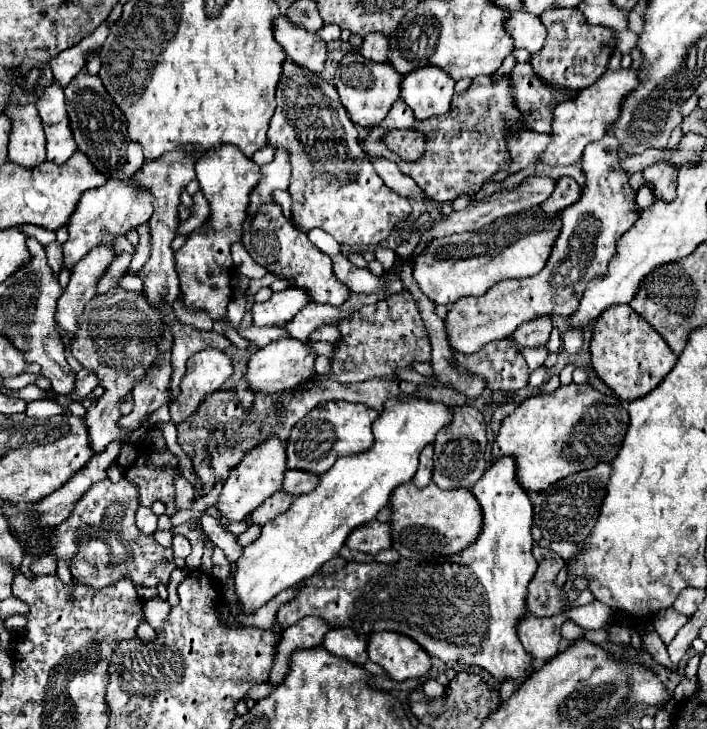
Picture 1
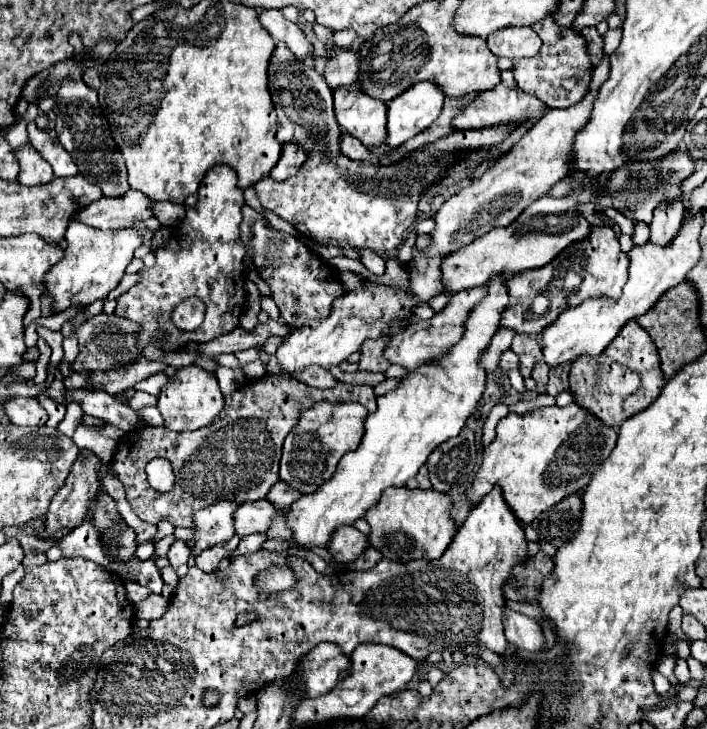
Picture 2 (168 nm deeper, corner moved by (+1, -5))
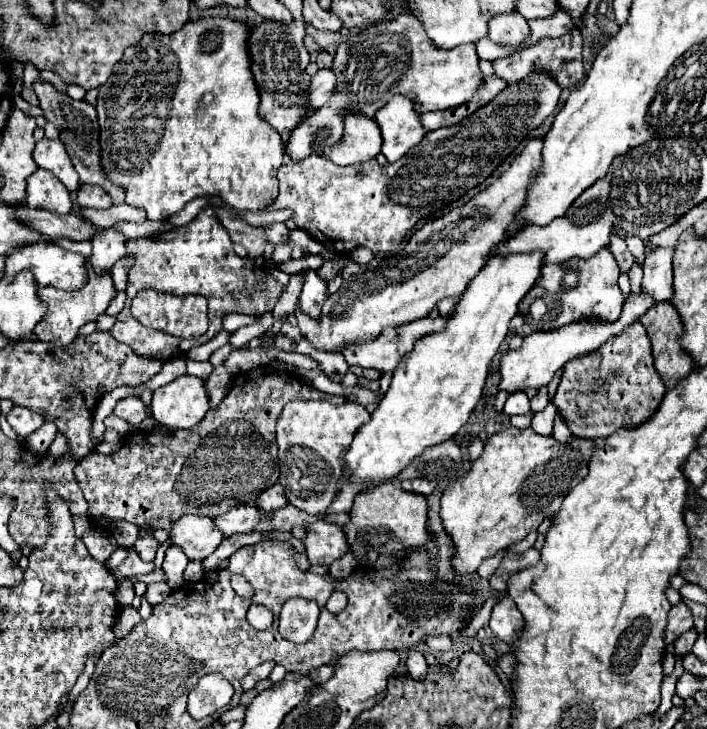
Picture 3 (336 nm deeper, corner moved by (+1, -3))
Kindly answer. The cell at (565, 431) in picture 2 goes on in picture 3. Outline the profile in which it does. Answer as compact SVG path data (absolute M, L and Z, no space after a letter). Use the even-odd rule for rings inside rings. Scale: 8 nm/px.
M508 427L488 437L484 453L472 463L466 477L446 487L440 499L440 517L456 547L452 567L460 575L476 571L484 559L522 541L544 517L558 513L566 493L586 477L584 471L594 449L594 439L572 435L568 443L560 443L552 435L534 433L530 427L522 431Z

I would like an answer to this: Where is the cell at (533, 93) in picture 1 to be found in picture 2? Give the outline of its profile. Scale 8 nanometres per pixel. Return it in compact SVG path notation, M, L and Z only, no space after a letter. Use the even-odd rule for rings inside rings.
M502 71L500 73L500 83L478 95L476 101L472 101L470 105L462 107L462 111L452 117L450 125L454 129L480 129L480 127L488 127L488 125L494 125L494 123L502 123L502 121L518 121L522 117L532 117L532 119L538 119L542 117L546 111L546 105L540 101L540 99L534 99L532 95L526 95L520 91L520 87L514 83L514 77L510 71Z

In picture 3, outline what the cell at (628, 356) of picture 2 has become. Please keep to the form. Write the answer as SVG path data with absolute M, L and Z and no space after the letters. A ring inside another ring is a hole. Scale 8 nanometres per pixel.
M636 321L624 333L620 333L618 337L604 343L596 353L578 357L578 359L572 359L570 363L566 363L562 369L562 381L558 385L558 391L552 399L552 403L558 407L558 413L568 423L572 435L586 437L586 439L598 439L598 437L610 437L620 427L636 427L636 425L644 423L646 417L650 417L658 409L664 393L666 393L664 381L658 377L658 373L652 365L650 339L648 339L642 323Z

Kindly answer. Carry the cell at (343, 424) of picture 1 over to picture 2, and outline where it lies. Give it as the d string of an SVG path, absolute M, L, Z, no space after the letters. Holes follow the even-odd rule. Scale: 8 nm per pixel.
M320 401L298 417L298 425L286 435L280 459L280 479L290 483L302 495L314 493L326 483L344 453L354 451L364 435L364 419L368 411L358 403L326 403Z

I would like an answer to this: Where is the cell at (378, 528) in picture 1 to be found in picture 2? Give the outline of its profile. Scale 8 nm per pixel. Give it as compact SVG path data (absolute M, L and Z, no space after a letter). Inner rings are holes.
M340 525L334 531L334 535L330 535L330 543L326 545L326 549L330 551L330 555L336 563L354 561L358 555L362 555L366 551L366 547L368 547L366 535L362 535L352 525Z

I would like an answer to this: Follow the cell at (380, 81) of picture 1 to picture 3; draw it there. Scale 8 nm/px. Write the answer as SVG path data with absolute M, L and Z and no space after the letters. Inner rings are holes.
M346 111L342 119L344 119L344 137L340 143L332 145L328 153L324 153L324 157L334 161L336 165L354 165L354 163L362 163L362 161L376 157L382 147L382 135L378 133L378 123L374 121L374 117L366 117L364 113Z

